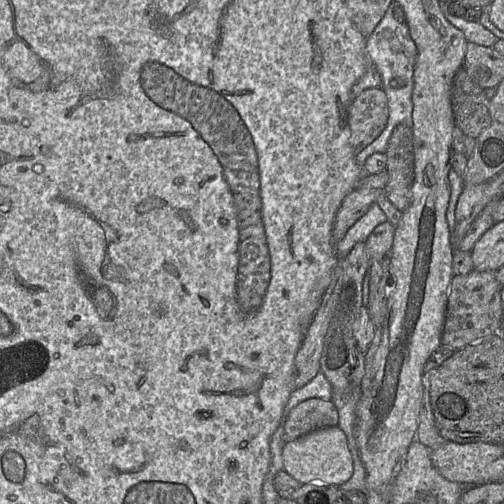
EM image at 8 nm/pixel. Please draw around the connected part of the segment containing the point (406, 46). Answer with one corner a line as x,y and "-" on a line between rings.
393,1
373,33
366,39
365,49
367,56
380,74
381,89
387,95
389,117
383,132
371,144
356,154
357,163
361,167
363,167
365,160
372,154
385,154
391,134
397,125
406,124
410,127
412,126
414,67
418,51
415,42
410,36
405,20
400,22
395,18
395,8
402,9
400,4

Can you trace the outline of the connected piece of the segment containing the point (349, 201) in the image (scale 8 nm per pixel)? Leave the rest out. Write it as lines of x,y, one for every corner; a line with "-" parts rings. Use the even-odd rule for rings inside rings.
356,189
344,198
337,211
333,225
332,236
334,244
337,245
343,239
347,230
349,230
381,196
384,196
384,189

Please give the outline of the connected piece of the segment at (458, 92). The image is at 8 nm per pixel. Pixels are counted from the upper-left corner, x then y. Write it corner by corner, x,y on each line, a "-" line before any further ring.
463,66
456,73
451,92
451,104
456,126
464,135
478,138
492,122
490,102
497,87
481,88

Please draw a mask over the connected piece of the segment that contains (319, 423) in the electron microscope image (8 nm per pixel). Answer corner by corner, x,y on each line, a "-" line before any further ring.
318,398
304,400
282,422
284,445
316,430
337,426
338,419
332,402

